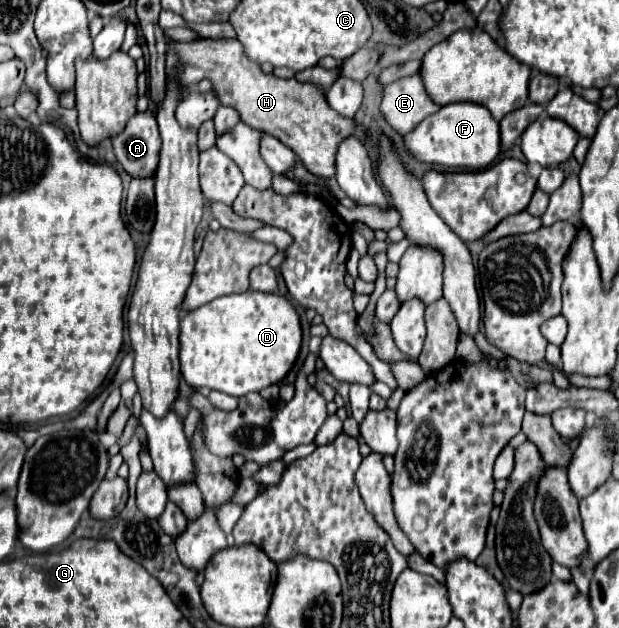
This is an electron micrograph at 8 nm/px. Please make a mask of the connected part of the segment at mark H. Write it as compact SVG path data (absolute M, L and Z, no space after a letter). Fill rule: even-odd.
M200 39L194 43L168 43L166 75L168 75L168 79L174 79L176 83L180 83L182 89L196 85L202 79L210 79L222 105L236 107L240 111L244 123L248 123L250 127L256 127L258 131L274 135L284 145L292 147L292 151L296 151L296 155L304 163L304 167L310 173L324 177L324 179L330 179L336 175L336 151L344 139L356 137L358 141L366 141L366 129L362 125L358 125L354 119L346 119L346 117L338 115L336 111L332 111L328 107L324 89L320 85L300 83L296 79L280 79L274 73L264 73L260 69L260 65L256 65L254 61L248 59L248 55L244 53L244 47L238 39ZM180 61L184 65L182 71L178 71Z

